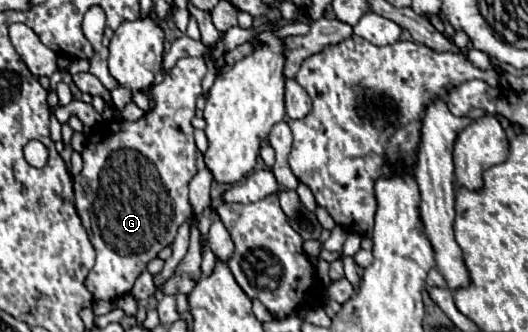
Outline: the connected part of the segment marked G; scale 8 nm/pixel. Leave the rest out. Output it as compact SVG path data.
M179 58L173 70L159 86L151 86L147 94L155 98L155 110L145 114L139 122L109 120L101 122L95 134L89 138L83 152L83 170L73 182L75 208L89 234L89 240L97 252L93 274L89 272L85 286L95 300L115 302L133 288L135 278L145 270L159 250L169 246L177 234L177 228L189 218L189 180L203 166L203 154L195 146L193 116L195 100L201 94L201 80L207 74L205 60Z

